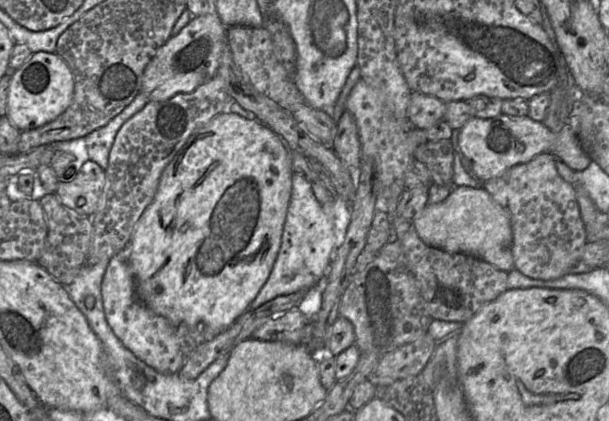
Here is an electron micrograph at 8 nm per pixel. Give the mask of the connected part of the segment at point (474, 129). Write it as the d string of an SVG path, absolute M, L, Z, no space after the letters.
M500 113L493 118L470 118L459 130L458 146L463 156L470 162L470 174L487 181L504 173L510 167L526 163L540 153L550 152L574 171L584 170L591 162L582 148L578 132L580 117L571 115L568 125L559 132L554 132L542 122L534 121L529 116L511 117Z

